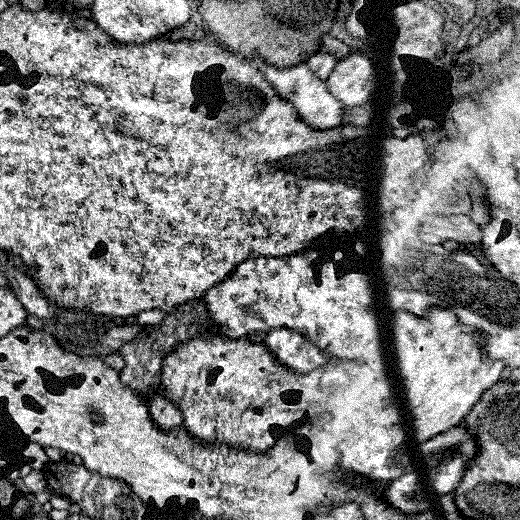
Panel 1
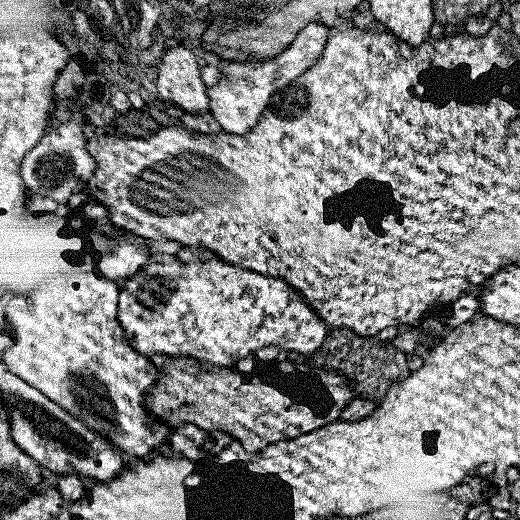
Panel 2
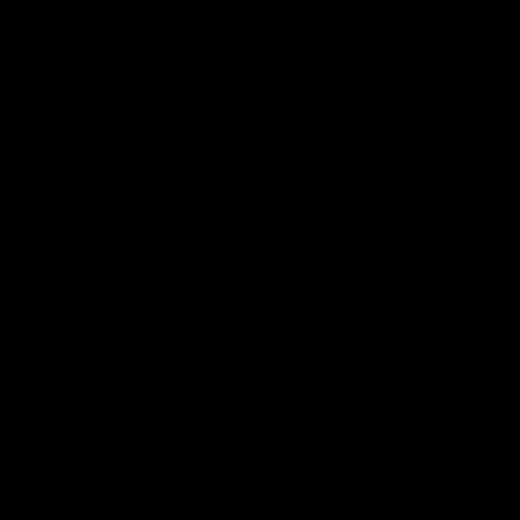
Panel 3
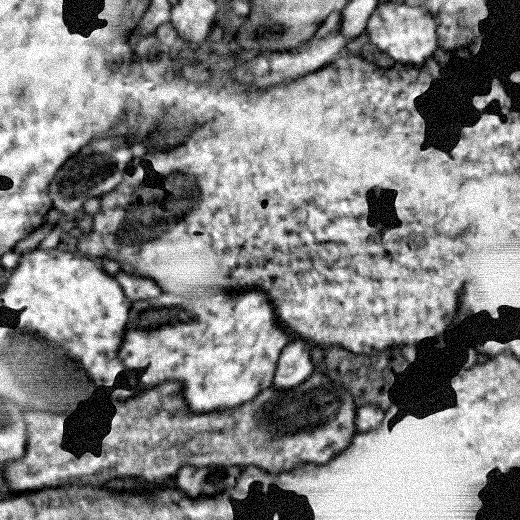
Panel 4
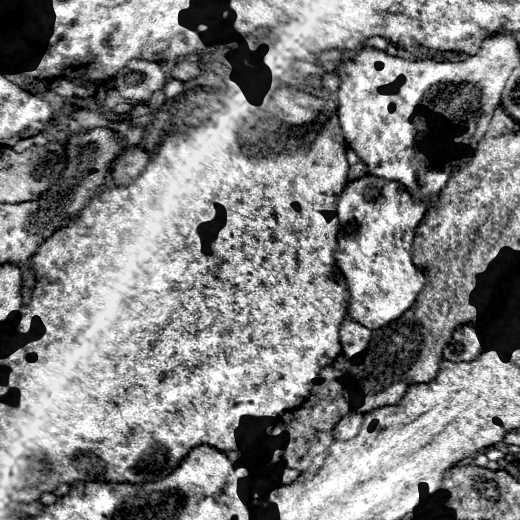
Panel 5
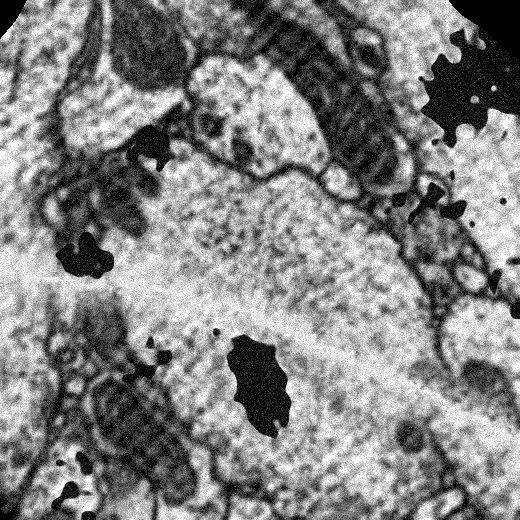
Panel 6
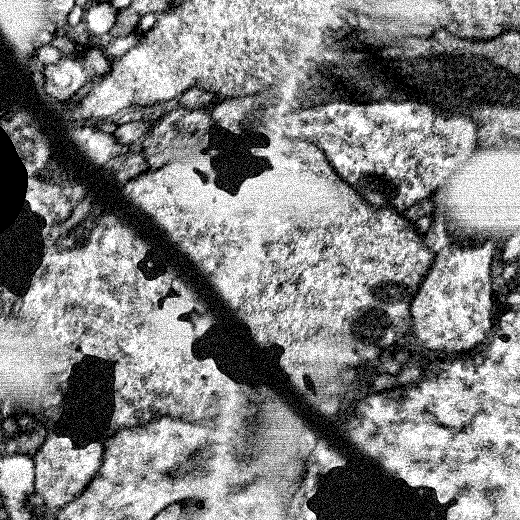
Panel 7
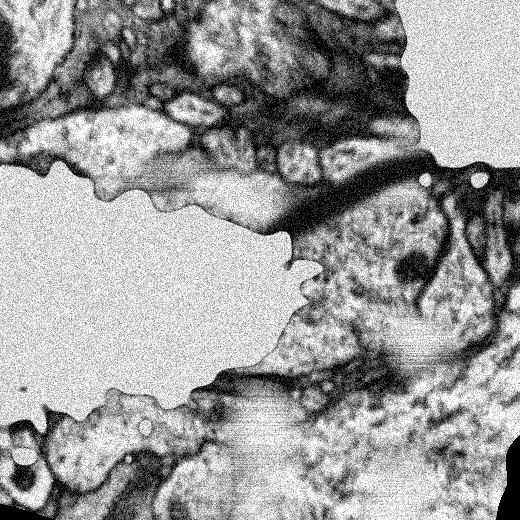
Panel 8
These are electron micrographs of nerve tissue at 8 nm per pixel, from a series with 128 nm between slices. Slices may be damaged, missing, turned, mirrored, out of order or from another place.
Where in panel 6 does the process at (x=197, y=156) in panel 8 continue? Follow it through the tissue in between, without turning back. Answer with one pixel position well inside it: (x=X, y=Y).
(x=443, y=288)

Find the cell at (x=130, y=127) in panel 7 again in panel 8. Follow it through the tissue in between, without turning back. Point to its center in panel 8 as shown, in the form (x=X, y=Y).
(x=199, y=111)

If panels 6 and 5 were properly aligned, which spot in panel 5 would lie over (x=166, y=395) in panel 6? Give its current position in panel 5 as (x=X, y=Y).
(x=120, y=198)

